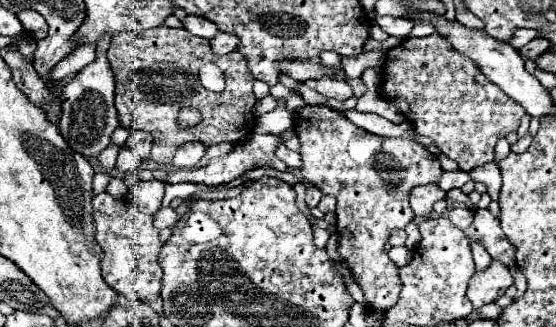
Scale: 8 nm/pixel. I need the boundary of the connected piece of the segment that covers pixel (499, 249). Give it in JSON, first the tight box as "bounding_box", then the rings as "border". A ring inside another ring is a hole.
{"bounding_box":[463,210,515,268],"border":[[[477,210],[473,224],[465,228],[463,234],[471,242],[483,244],[483,248],[491,254],[493,260],[503,262],[503,266],[507,268],[515,266],[515,246],[511,246],[499,226],[499,220],[489,210]]]}

